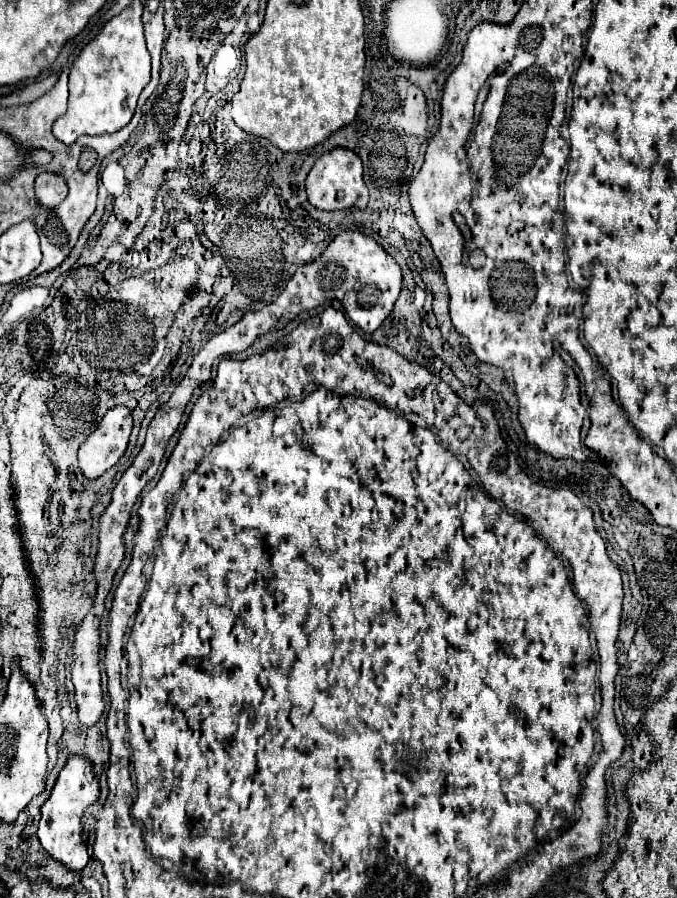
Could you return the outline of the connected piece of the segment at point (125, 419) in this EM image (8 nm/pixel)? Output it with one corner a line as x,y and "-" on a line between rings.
112,407
98,429
80,445
78,465
88,479
98,479
118,463
128,447
132,431
132,411
128,407

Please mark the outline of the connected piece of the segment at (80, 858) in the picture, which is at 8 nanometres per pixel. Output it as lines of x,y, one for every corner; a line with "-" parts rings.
74,755
68,759
64,769
60,771
48,801
42,805
42,817
38,823
38,839
42,847
54,859
64,863
72,871
82,871
90,859
86,853
86,835
82,829
82,817
84,817
86,807
98,801
98,795
100,795
100,787
96,783
96,775
94,775
90,759
82,755

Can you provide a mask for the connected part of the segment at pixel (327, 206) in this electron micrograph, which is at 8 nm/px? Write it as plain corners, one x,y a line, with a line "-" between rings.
336,147
332,151
324,153
314,163
314,167
310,169
310,173
306,177
306,195
314,207
324,209
324,211
350,209
350,207
364,209
368,203
368,187
364,185
360,157
346,147

